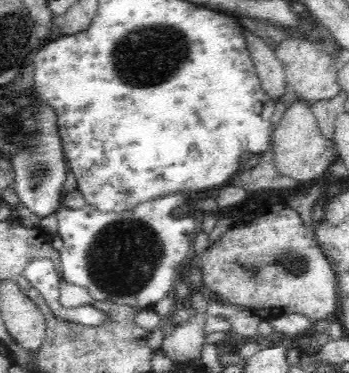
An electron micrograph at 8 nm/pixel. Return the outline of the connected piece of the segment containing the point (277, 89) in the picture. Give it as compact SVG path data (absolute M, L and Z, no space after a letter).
M245 28L245 34L247 34L247 48L255 64L255 70L261 78L263 90L267 92L271 102L275 102L285 94L285 88L289 88L285 64L277 60L275 50L269 48L267 42L263 42L259 36L251 34L247 28Z

